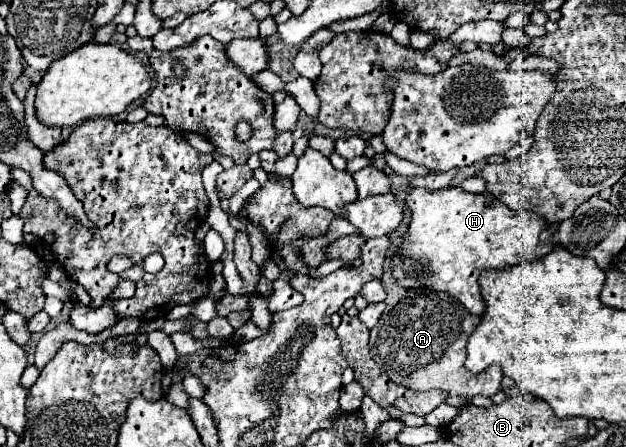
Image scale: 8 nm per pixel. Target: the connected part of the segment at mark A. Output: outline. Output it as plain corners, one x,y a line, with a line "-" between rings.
411,289
389,313
381,315
379,323
371,329
371,357
395,383
413,391
439,389
451,395
493,397
497,391
501,391
503,375
475,375
463,367
465,345
479,321
481,317
471,315
463,303
447,293

